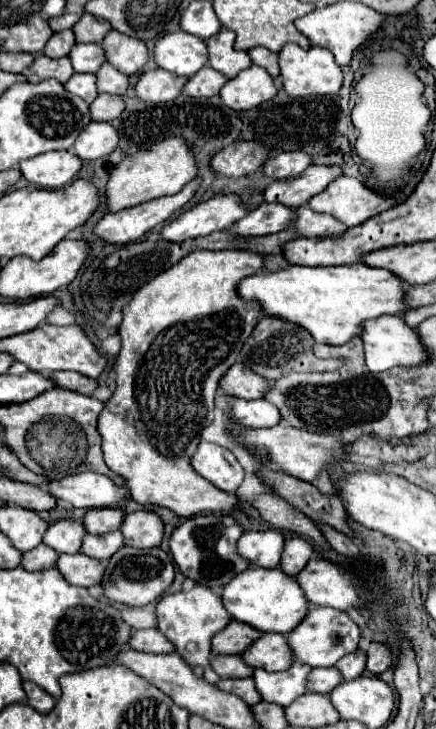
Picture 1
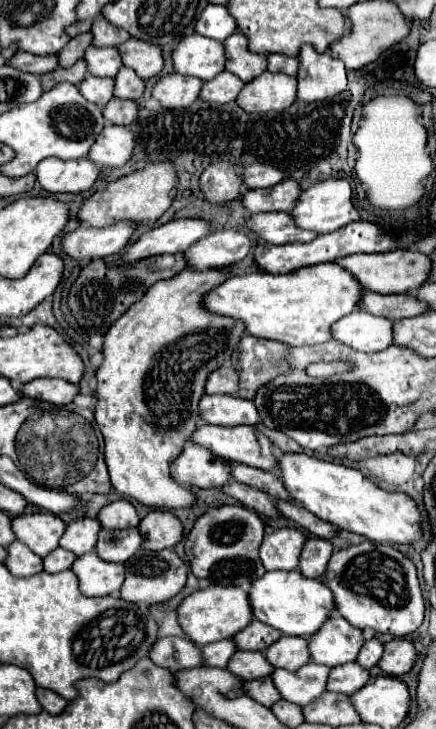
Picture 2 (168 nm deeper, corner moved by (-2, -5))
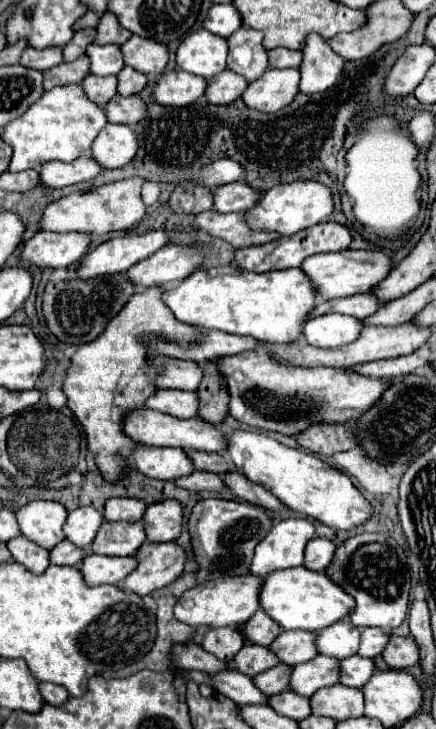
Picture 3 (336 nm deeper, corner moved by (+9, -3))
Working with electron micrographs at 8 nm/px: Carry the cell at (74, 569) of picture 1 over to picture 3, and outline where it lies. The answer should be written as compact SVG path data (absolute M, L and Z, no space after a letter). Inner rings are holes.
M88 554L80 562L80 572L88 586L120 584L134 568L136 568L136 558L112 558L112 556Z

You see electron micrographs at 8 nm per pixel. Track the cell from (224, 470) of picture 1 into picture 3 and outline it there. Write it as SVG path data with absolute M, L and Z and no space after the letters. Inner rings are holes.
M140 446L128 456L128 464L136 464L136 468L144 476L156 480L178 480L196 472L192 458L188 458L188 454L184 454L182 448L144 450L144 446Z

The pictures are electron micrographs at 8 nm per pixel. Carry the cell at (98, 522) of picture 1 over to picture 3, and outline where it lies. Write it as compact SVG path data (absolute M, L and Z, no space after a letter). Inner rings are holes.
M108 498L102 514L110 522L118 522L118 520L138 522L142 520L144 510L146 510L146 504L136 498Z

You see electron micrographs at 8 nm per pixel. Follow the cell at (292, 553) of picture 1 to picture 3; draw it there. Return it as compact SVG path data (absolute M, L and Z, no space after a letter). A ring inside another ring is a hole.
M314 538L312 542L306 544L304 550L304 566L308 570L316 570L316 572L324 572L326 566L330 564L332 556L334 556L334 542L326 540L326 538Z

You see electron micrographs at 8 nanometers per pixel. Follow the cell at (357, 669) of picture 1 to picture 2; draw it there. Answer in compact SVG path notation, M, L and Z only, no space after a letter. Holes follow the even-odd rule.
M371 638L363 644L359 656L357 656L357 662L363 666L363 668L373 668L379 658L383 656L383 644L377 640L377 638Z

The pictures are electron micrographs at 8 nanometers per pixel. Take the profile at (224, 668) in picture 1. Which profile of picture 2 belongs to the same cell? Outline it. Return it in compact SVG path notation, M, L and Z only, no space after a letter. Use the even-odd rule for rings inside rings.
M239 650L233 654L227 666L229 672L241 676L243 680L255 680L255 678L265 678L269 676L275 666L269 666L267 658L263 652L249 652L249 650Z

